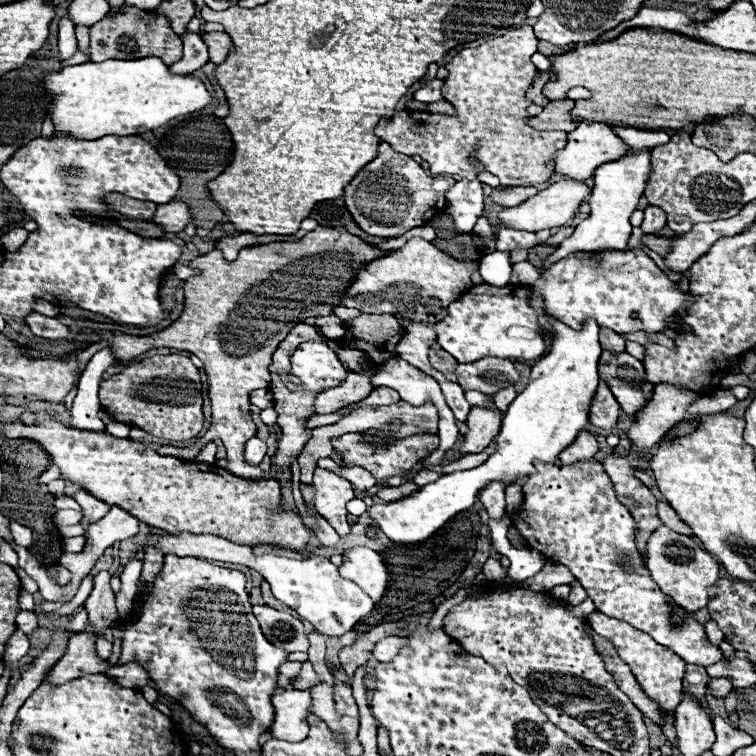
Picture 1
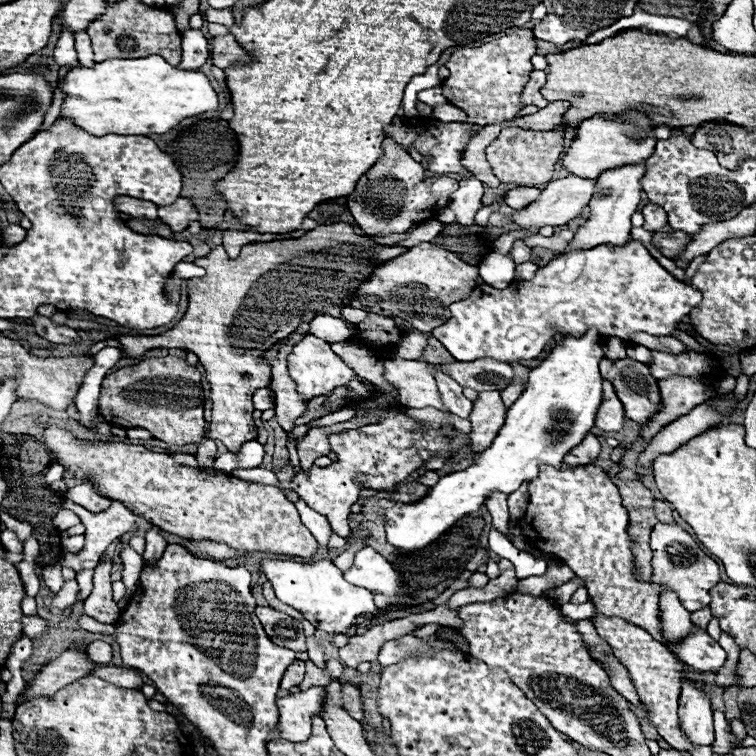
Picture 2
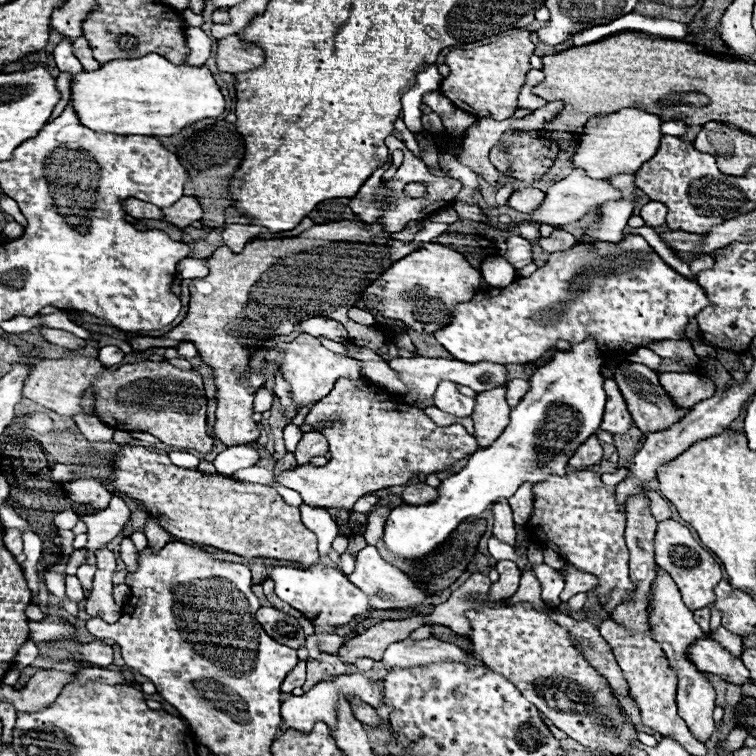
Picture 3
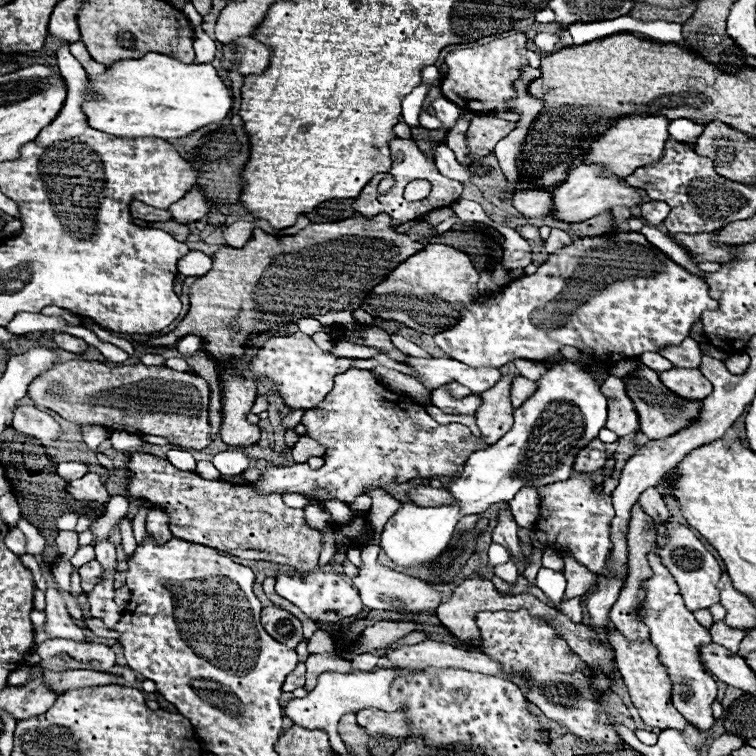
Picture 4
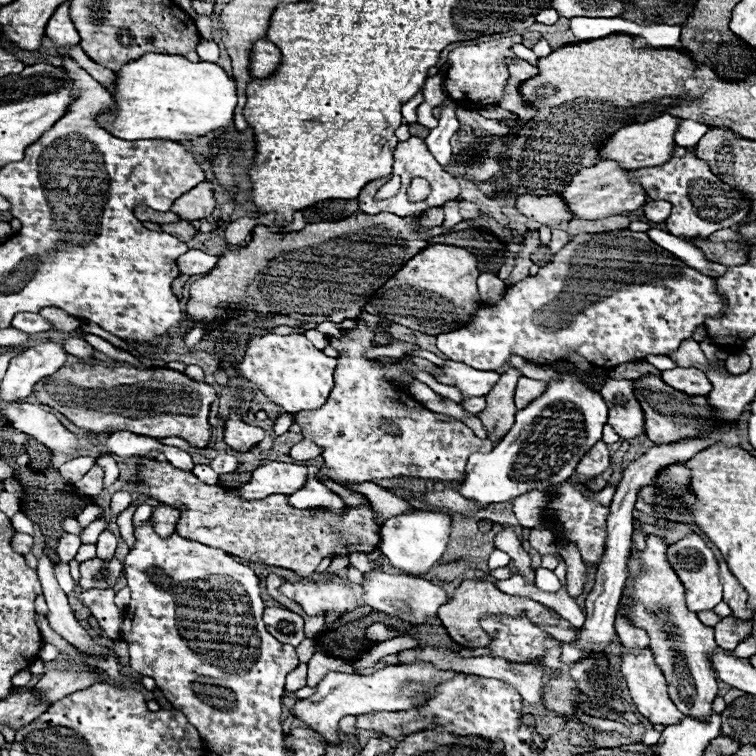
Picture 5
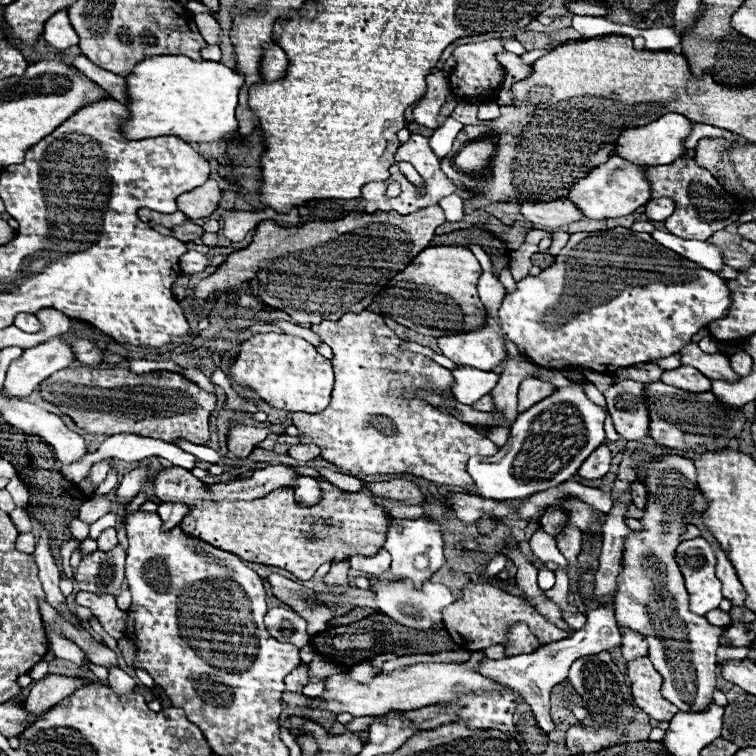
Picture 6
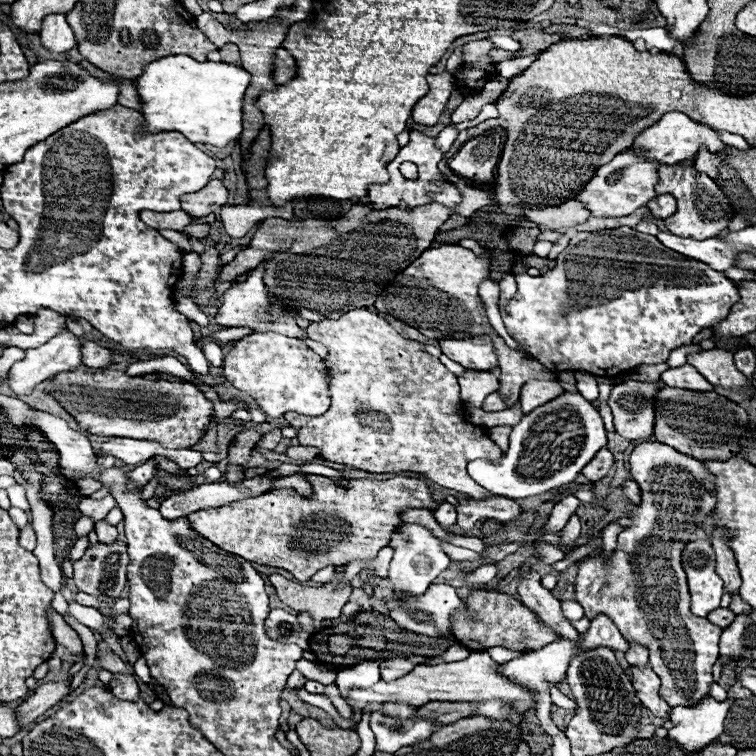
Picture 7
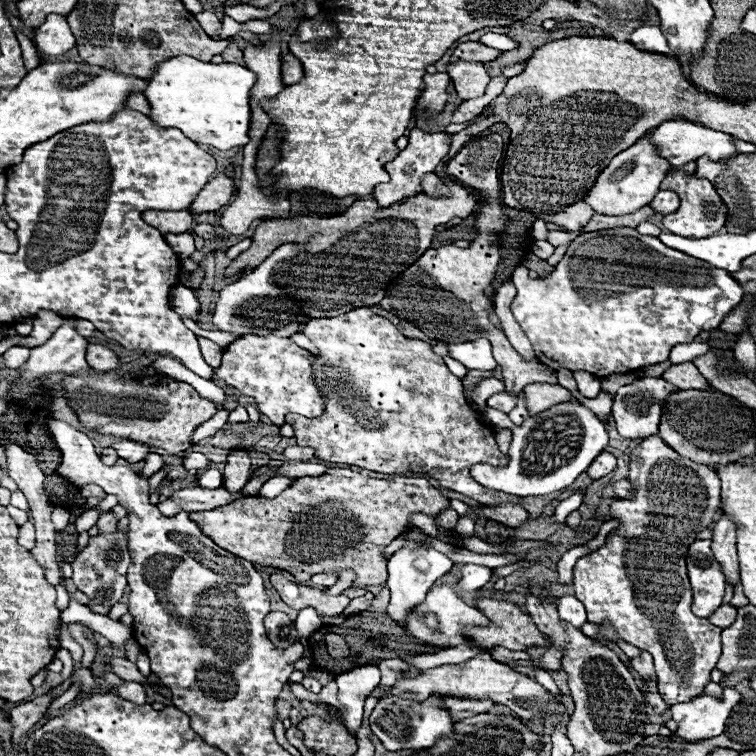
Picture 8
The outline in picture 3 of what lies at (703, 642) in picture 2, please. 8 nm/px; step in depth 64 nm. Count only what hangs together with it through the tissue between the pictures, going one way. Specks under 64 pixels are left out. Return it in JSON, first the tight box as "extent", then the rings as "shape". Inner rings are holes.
{"extent":[688,638,748,686],"shape":[[[700,638],[688,648],[688,660],[696,664],[700,672],[710,672],[720,676],[722,680],[742,686],[748,684],[748,670],[744,668],[740,658],[732,660],[732,654],[724,650],[716,640]]]}

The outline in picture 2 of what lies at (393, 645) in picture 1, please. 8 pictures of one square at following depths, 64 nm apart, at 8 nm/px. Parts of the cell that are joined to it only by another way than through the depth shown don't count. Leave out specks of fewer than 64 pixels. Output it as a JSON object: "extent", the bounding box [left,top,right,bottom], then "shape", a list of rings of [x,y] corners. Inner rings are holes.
{"extent":[378,634,428,666],"shape":[[[408,634],[408,636],[404,636],[404,638],[386,642],[386,644],[380,648],[378,662],[380,662],[382,666],[392,666],[392,664],[404,660],[404,656],[418,654],[418,652],[426,652],[426,650],[428,650],[428,644],[426,644],[426,642],[422,642],[420,638]]]}

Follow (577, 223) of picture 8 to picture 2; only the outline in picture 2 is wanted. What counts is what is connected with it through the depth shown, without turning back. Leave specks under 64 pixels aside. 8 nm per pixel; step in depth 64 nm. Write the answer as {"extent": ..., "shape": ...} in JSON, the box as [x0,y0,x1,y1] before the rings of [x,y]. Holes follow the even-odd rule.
{"extent":[502,186,540,210],"shape":[[[518,186],[518,188],[512,188],[508,190],[502,200],[504,204],[508,204],[510,208],[514,210],[520,210],[524,206],[528,206],[532,200],[536,200],[540,196],[540,190],[538,188],[532,188],[532,186]]]}

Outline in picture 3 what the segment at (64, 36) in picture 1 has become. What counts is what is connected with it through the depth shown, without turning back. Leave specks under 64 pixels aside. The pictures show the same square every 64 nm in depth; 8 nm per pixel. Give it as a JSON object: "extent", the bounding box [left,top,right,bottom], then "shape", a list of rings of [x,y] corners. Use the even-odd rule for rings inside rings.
{"extent":[54,38,82,76],"shape":[[[62,38],[58,42],[58,46],[54,48],[54,60],[56,60],[56,66],[60,68],[60,72],[68,72],[70,76],[82,72],[82,64],[76,60],[76,56],[72,52],[72,40],[70,38]]]}

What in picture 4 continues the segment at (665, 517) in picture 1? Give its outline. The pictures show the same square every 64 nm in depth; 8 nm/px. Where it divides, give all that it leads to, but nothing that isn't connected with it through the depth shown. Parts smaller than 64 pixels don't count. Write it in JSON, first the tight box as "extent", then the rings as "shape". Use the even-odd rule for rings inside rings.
{"extent":[638,488,670,522],"shape":[[[648,488],[638,502],[644,508],[644,512],[648,512],[648,516],[652,516],[656,522],[666,522],[666,518],[670,516],[668,506],[664,504],[662,494],[656,488]]]}

